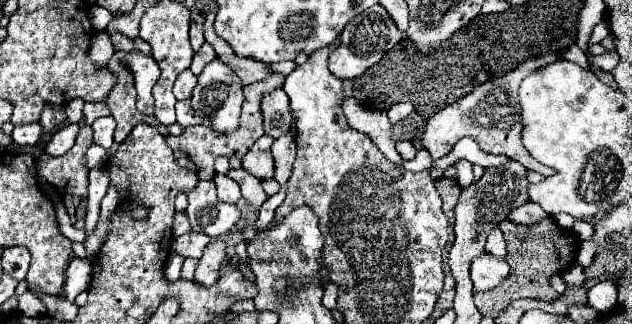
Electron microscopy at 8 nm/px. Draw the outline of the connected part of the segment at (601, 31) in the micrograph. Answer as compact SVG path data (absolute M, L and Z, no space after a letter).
M604 19L602 23L598 23L598 25L594 27L592 37L590 37L590 41L588 41L588 47L594 45L594 43L600 43L600 41L606 39L608 35L610 35L610 23L608 23L608 19Z

